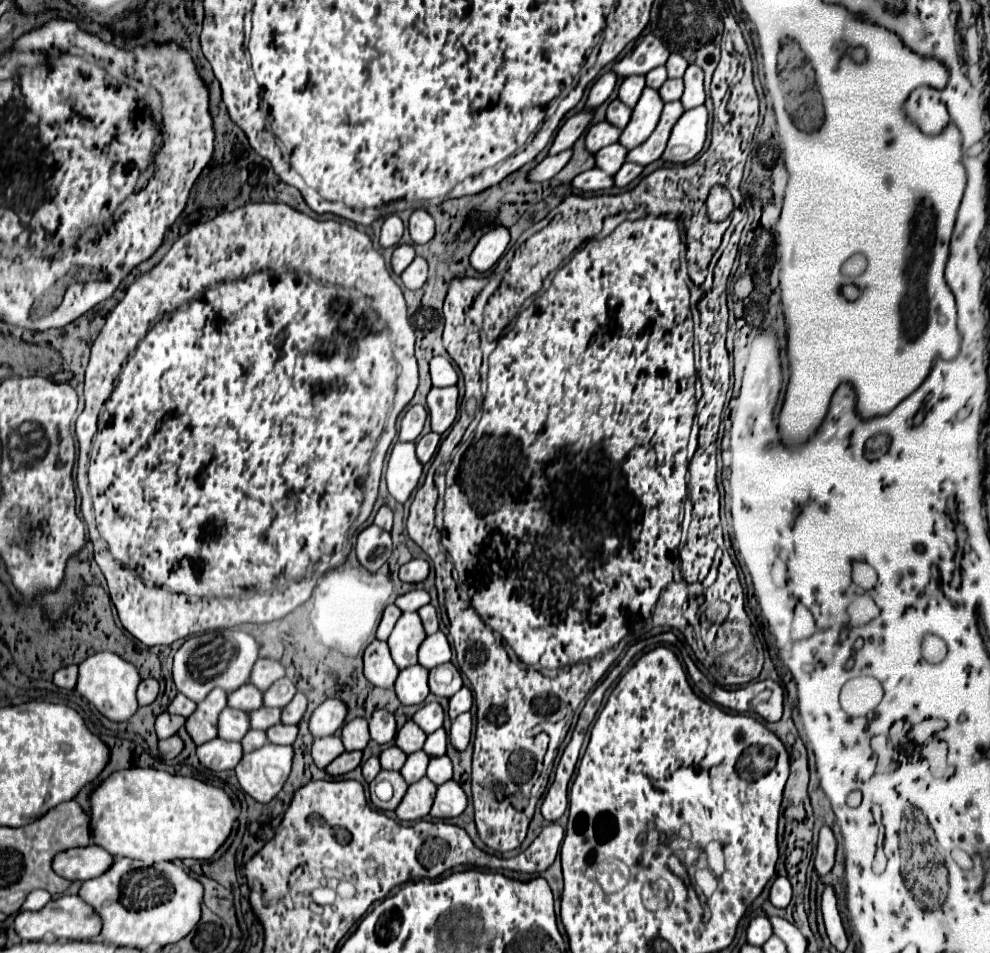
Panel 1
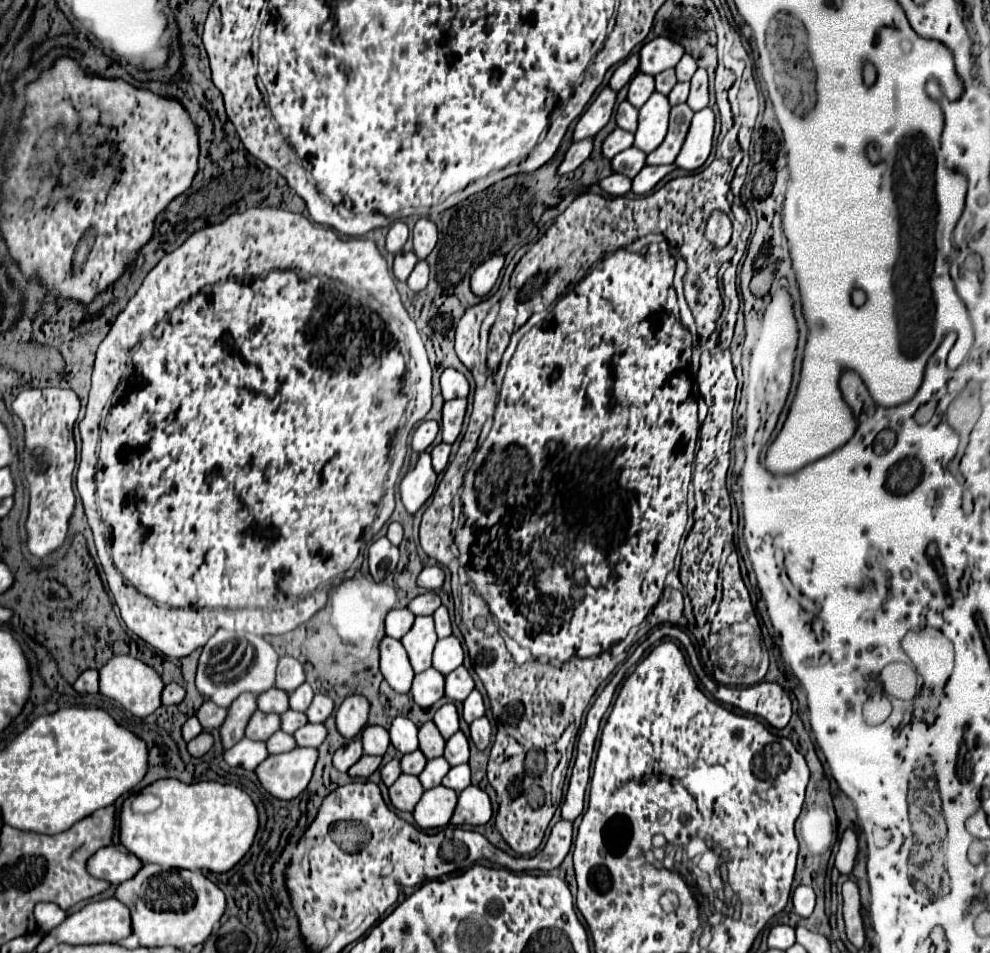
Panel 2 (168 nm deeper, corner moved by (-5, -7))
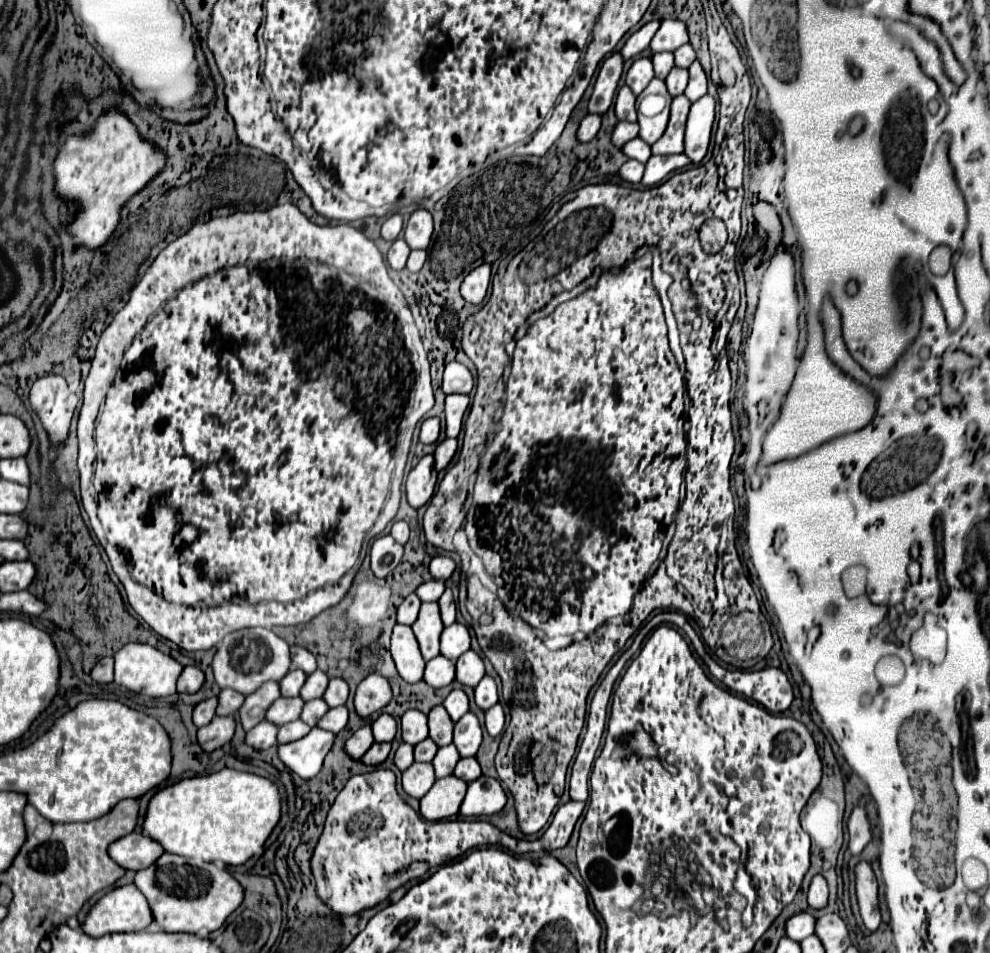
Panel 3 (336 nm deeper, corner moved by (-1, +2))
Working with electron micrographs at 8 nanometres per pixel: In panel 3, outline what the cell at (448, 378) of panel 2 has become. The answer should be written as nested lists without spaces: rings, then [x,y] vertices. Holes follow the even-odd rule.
[[[451,362],[445,366],[443,374],[443,392],[445,394],[469,394],[473,390],[473,374],[467,366]]]

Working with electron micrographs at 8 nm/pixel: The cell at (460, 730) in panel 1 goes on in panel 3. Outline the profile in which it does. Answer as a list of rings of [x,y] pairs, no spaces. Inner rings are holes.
[[[497,704],[497,706],[493,706],[485,712],[485,728],[491,736],[499,736],[503,732],[503,728],[505,728],[505,710],[503,710],[501,704]]]

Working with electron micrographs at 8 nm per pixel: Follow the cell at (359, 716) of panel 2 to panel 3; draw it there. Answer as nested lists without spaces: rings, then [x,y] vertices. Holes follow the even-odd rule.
[[[369,674],[355,692],[355,708],[359,712],[359,716],[367,718],[373,712],[383,710],[393,698],[391,692],[391,682],[387,678],[383,678],[381,674]]]

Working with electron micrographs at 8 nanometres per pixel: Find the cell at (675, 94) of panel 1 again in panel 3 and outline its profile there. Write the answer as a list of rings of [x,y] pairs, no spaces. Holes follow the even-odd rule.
[[[673,68],[667,76],[667,88],[669,88],[669,94],[671,96],[679,96],[685,92],[685,86],[687,86],[687,80],[689,80],[689,72],[685,68]]]

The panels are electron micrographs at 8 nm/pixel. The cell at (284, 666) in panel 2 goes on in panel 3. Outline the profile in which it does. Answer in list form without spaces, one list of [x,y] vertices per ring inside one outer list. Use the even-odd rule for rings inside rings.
[[[291,646],[291,654],[293,654],[293,668],[301,668],[307,674],[317,670],[317,658],[303,646]]]

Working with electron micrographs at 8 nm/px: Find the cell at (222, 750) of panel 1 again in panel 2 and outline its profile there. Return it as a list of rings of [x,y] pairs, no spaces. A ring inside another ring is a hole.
[[[241,739],[237,745],[223,753],[223,761],[227,765],[243,769],[255,769],[265,757],[265,743],[255,743],[251,739]]]

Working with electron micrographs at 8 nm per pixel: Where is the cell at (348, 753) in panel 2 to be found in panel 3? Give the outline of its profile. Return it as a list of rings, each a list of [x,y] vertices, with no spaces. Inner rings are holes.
[[[365,724],[363,728],[359,728],[349,740],[347,740],[347,754],[355,760],[359,760],[371,746],[373,746],[373,730],[371,730],[371,724]]]

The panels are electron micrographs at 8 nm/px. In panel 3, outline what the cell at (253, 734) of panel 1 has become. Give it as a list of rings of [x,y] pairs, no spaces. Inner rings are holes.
[[[297,720],[297,722],[289,722],[285,726],[279,728],[279,744],[287,744],[287,742],[295,742],[301,740],[303,736],[307,736],[311,732],[311,726]]]

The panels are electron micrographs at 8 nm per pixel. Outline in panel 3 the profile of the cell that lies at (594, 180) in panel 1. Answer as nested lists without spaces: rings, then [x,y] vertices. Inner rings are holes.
[[[627,160],[621,170],[619,170],[619,176],[623,180],[627,180],[629,184],[639,184],[641,178],[643,178],[643,172],[645,172],[645,164],[637,162],[637,160]]]

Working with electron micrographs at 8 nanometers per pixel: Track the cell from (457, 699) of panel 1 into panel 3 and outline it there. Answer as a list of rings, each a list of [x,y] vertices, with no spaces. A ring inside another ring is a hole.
[[[485,676],[477,688],[475,688],[475,702],[479,708],[489,710],[499,702],[499,692],[497,692],[497,682],[491,676]]]

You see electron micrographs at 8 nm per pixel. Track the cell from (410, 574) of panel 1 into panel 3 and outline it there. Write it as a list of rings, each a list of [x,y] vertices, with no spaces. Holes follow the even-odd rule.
[[[435,556],[435,558],[431,560],[431,566],[429,566],[433,578],[435,578],[435,580],[441,580],[441,582],[449,580],[451,574],[455,572],[455,568],[457,568],[457,564],[455,564],[455,560],[451,560],[449,556]]]

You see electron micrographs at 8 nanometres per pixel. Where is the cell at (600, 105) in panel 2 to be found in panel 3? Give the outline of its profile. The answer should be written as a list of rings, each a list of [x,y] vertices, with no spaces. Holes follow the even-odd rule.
[[[613,52],[599,70],[599,76],[589,100],[589,112],[599,112],[599,114],[607,112],[607,108],[613,102],[621,74],[623,74],[623,56],[619,52]]]

